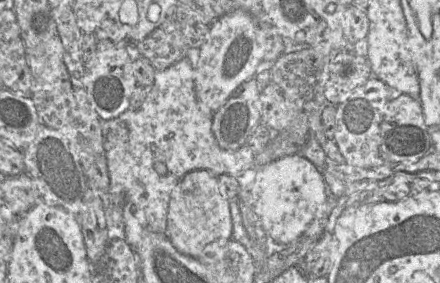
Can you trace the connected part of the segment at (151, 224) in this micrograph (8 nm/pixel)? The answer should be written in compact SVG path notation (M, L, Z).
M189 55L166 69L158 70L150 92L139 108L128 109L101 124L111 198L122 208L124 204L130 204L135 210L135 217L151 232L166 233L171 193L188 172L204 169L215 176L228 174L237 178L246 170L254 168L256 154L247 144L234 151L222 149L218 145L212 132L212 113L198 99L194 76L195 69Z

